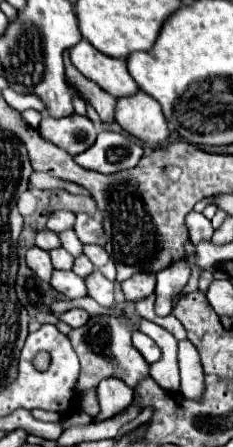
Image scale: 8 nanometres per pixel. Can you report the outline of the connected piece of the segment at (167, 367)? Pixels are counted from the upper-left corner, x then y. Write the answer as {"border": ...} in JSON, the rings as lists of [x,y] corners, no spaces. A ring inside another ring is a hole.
{"border":[[[142,319],[138,325],[142,333],[152,337],[162,351],[162,357],[156,363],[150,365],[151,377],[163,388],[178,391],[180,385],[180,375],[178,366],[178,341],[174,339],[172,333],[162,329],[160,325]]]}

